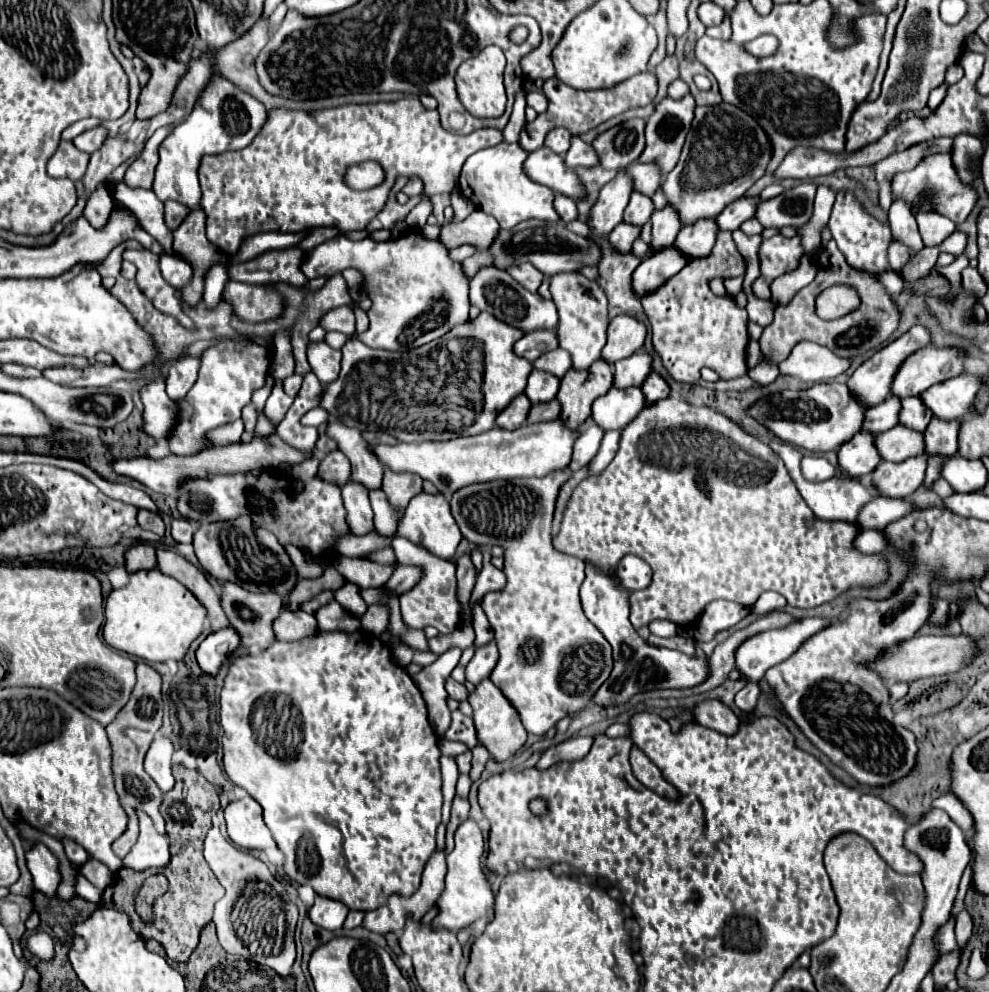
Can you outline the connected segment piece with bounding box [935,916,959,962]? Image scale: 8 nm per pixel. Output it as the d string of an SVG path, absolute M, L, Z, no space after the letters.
M950 916L948 923L942 926L942 929L940 929L940 931L938 931L938 935L936 935L935 941L936 948L938 949L938 957L936 959L936 962L944 953L959 949L954 933L955 922L955 918L953 916Z

